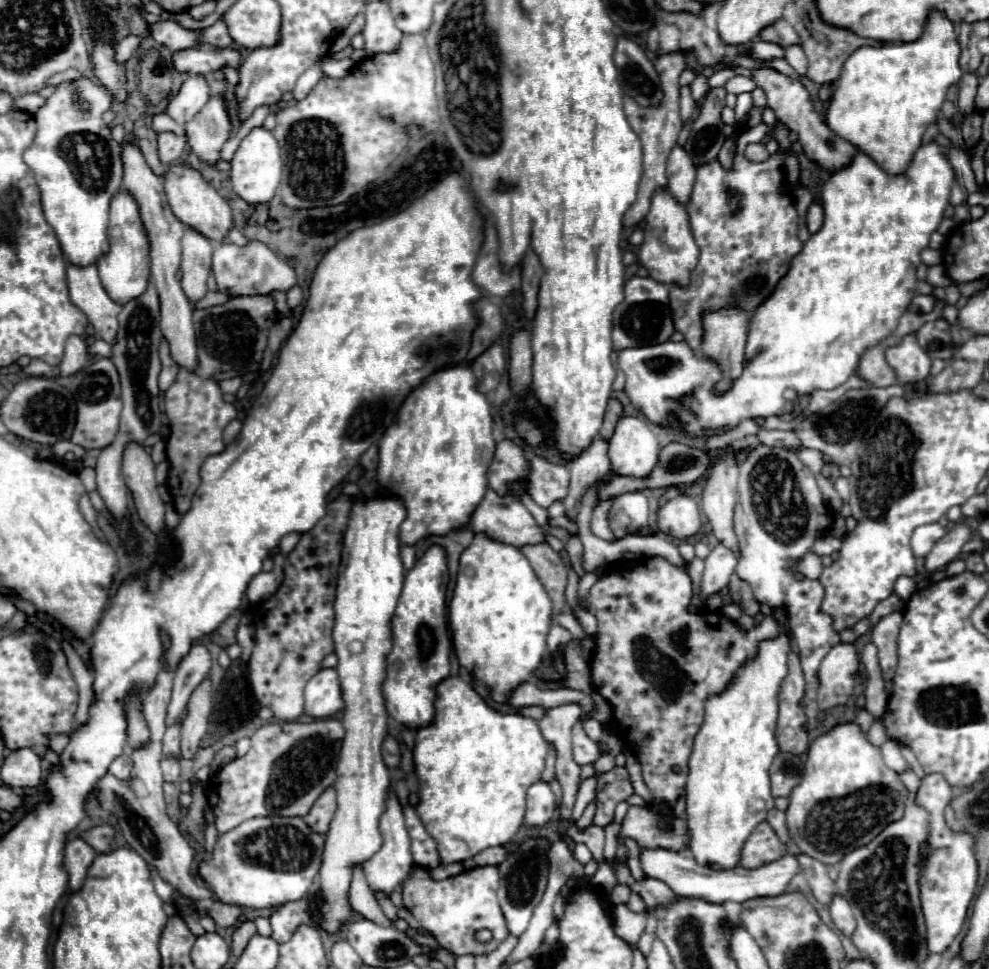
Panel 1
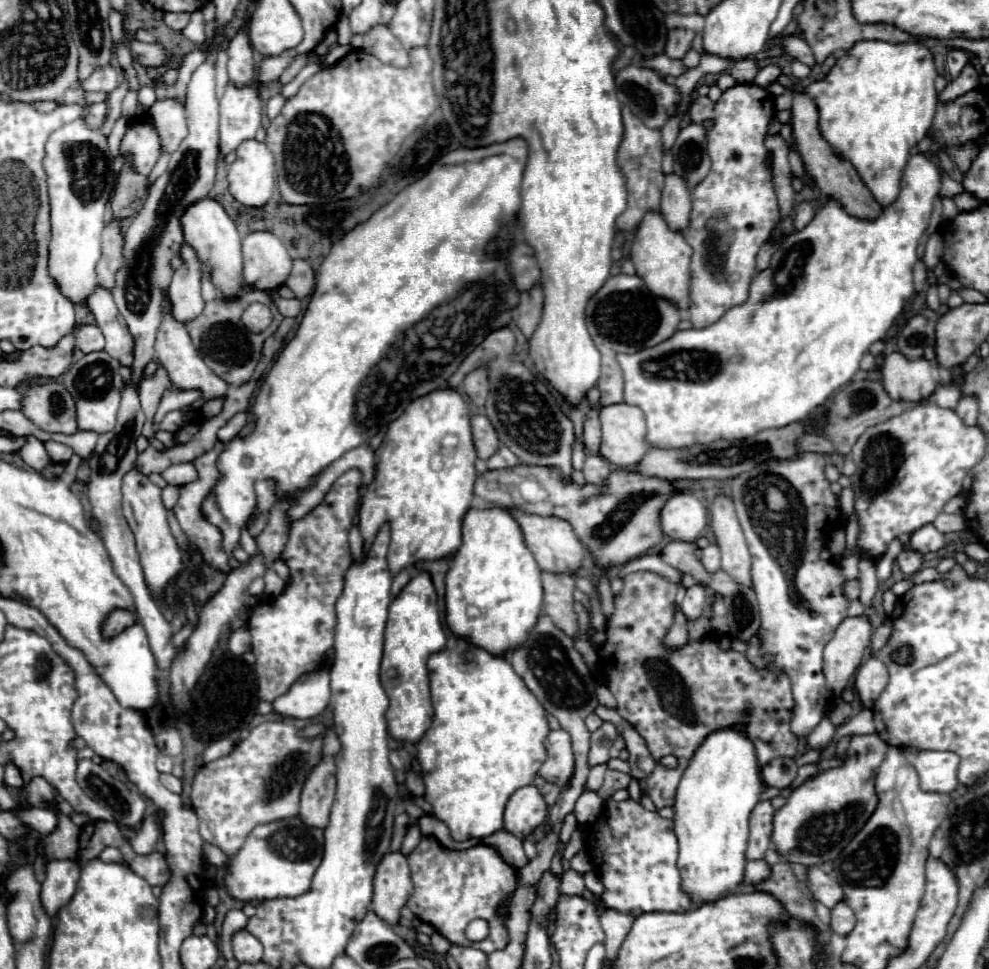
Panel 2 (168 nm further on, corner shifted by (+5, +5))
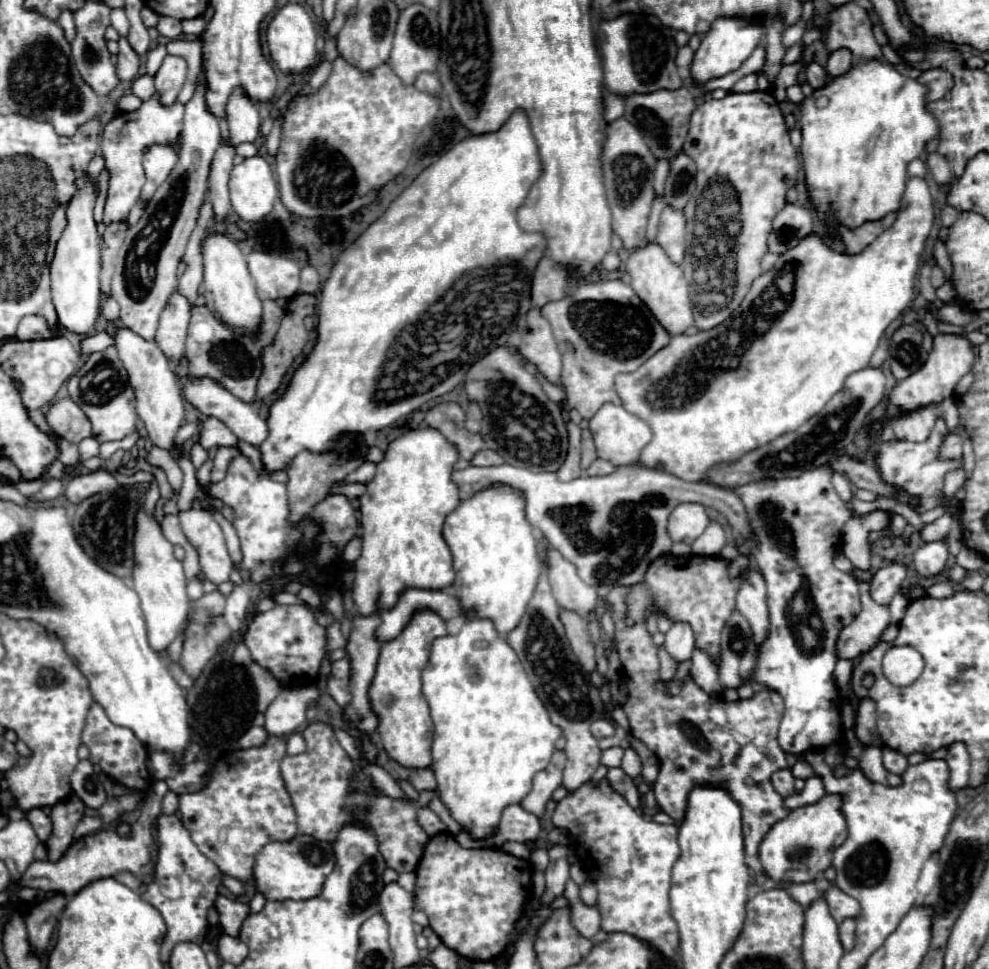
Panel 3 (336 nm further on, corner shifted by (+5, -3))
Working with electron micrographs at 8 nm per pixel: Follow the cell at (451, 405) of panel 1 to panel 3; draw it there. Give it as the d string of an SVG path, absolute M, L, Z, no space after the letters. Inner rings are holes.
M427 425L389 443L359 503L363 549L355 561L353 599L361 613L375 609L375 597L383 597L383 609L389 609L403 589L443 589L453 583L453 555L443 539L443 521L461 503L453 481L457 461L457 447Z

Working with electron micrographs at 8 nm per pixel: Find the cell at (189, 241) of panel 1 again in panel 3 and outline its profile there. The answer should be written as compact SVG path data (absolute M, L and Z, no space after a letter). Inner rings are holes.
M175 291L159 319L155 341L161 347L161 351L167 355L167 359L175 365L185 353L185 337L191 321L191 309L193 303L179 291Z

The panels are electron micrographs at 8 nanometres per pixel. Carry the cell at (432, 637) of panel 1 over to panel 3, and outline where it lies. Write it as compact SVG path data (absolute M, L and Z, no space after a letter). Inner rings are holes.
M419 609L413 613L401 635L385 641L381 647L377 673L371 683L371 705L375 713L379 713L379 737L383 749L403 767L431 765L433 721L429 705L421 693L421 671L427 665L433 641L445 635L445 621L437 613L431 609Z

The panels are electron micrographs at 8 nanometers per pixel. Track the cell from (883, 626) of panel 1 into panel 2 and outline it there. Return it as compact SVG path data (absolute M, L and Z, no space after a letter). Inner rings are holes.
M875 657L867 659L857 669L855 689L857 689L859 699L861 699L861 703L863 703L865 709L873 709L879 693L887 687L887 679L889 679L887 667L879 659L875 659Z

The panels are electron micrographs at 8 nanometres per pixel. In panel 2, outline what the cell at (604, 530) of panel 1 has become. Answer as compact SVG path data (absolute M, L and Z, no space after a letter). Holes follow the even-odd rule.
M589 455L583 465L583 475L587 483L603 483L611 473L611 463L601 455Z

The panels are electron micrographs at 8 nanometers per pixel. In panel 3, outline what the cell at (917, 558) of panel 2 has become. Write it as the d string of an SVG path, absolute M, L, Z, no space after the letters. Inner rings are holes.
M889 563L887 567L879 569L871 579L871 597L879 605L889 605L893 595L903 587L907 577L907 567L899 563Z

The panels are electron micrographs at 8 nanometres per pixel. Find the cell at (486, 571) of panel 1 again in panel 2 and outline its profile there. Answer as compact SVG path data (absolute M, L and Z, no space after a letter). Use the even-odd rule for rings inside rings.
M485 507L469 509L463 517L463 543L453 555L453 567L447 573L447 625L457 637L469 639L473 645L487 649L493 655L503 655L507 649L523 645L529 631L533 629L537 617L543 609L543 587L541 569L527 549L521 527L513 513L505 507Z

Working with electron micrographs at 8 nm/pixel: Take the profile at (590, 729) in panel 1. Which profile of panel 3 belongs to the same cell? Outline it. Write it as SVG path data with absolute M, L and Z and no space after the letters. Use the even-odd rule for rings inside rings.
M597 719L597 721L591 723L591 733L593 733L595 739L611 737L611 735L615 735L615 727L609 721L605 721L605 719Z

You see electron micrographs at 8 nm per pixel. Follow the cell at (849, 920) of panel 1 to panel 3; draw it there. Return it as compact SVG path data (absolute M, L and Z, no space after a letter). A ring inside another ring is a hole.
M845 919L839 923L839 939L845 951L851 951L855 945L855 921L853 919Z

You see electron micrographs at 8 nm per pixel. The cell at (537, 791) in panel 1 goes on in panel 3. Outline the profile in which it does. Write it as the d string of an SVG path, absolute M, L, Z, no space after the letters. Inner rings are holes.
M509 805L501 815L497 835L493 835L489 843L493 843L495 847L501 847L505 841L529 843L539 837L539 831L541 823L537 815L525 811L521 805Z

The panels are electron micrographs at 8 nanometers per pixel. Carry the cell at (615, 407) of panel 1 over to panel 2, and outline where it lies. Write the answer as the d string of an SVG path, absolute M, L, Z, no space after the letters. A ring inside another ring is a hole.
M591 409L585 419L585 431L583 431L583 443L591 453L599 453L601 443L601 423L599 423L599 411Z

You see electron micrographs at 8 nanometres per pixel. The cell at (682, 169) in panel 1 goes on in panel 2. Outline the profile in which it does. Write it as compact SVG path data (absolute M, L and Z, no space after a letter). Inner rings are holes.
M675 173L665 177L665 187L661 195L661 213L667 225L671 225L671 229L675 231L683 231L689 225L691 191L687 189L687 183Z

